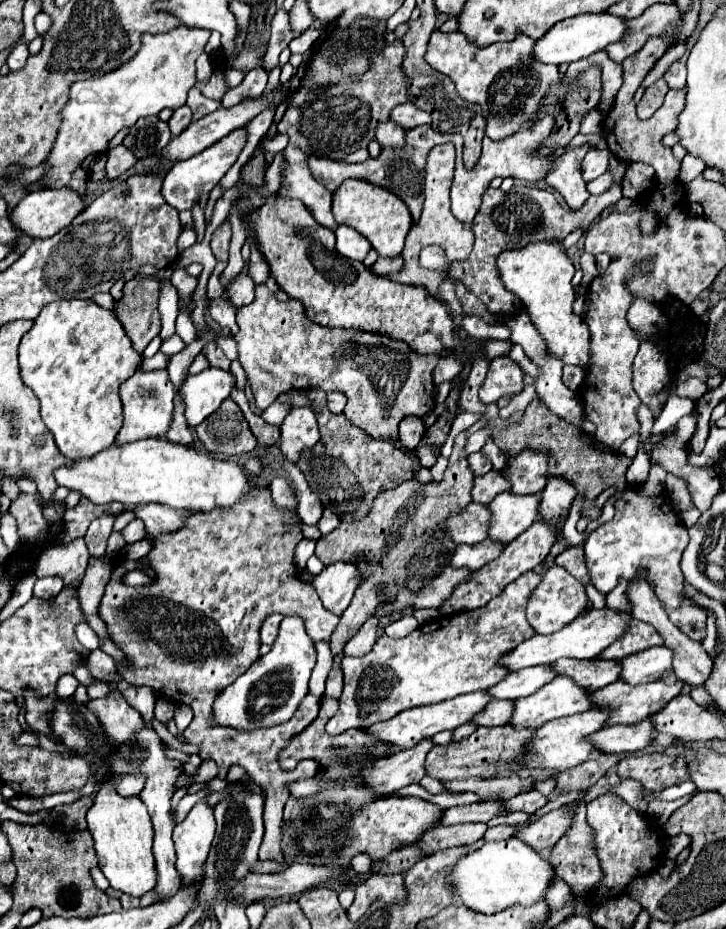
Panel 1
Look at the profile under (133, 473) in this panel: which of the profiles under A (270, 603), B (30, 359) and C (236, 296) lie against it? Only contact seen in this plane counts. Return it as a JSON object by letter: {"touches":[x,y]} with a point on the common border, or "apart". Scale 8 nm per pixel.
{"A":{"touches":[228,506]},"B":{"touches":[94,454]},"C":"apart"}

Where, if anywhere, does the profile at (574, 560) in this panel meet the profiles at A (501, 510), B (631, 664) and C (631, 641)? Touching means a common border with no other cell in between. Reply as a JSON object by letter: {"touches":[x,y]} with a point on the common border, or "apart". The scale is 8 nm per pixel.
{"A":"apart","B":"apart","C":"apart"}

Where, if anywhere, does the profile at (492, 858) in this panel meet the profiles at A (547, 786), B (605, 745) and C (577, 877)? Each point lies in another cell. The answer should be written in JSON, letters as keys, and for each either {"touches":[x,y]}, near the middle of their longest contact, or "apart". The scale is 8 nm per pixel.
{"A":"apart","B":"apart","C":{"touches":[551,865]}}

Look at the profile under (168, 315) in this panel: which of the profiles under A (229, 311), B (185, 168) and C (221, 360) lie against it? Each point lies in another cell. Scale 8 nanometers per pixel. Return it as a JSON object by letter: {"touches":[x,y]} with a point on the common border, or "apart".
{"A":"apart","B":"apart","C":"apart"}

